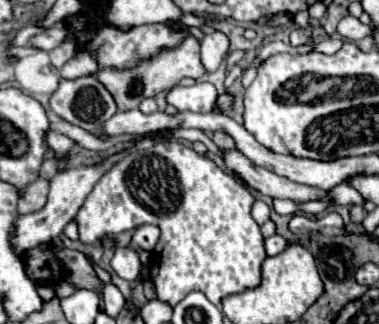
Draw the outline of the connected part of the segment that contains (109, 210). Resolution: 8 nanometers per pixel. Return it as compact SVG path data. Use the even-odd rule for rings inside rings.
M159 142L149 150L133 150L119 158L119 162L99 178L93 188L93 196L87 196L83 208L77 214L79 240L95 242L107 234L119 234L143 224L153 224L161 230L159 242L151 252L149 278L155 284L157 298L169 306L177 306L189 292L203 292L217 308L221 298L239 294L261 282L261 264L267 258L259 224L251 218L251 206L255 196L243 188L229 172L221 170L211 158L197 154L193 148L179 142Z

